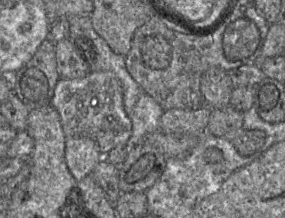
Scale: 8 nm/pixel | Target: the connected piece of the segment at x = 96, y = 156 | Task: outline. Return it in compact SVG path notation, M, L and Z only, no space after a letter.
M90 137L66 138L65 160L77 183L90 175L103 157L94 139Z

